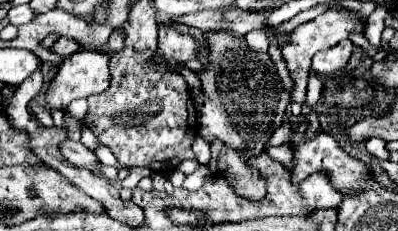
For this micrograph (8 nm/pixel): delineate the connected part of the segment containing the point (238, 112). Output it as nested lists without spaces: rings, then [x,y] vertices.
[[[227,31],[207,33],[205,35],[205,49],[207,49],[209,63],[197,71],[197,75],[201,79],[201,91],[203,93],[195,99],[197,117],[199,117],[199,135],[209,145],[215,139],[219,139],[223,143],[223,149],[219,151],[219,159],[217,159],[217,173],[221,173],[221,169],[223,169],[223,175],[229,181],[229,185],[233,185],[235,193],[249,199],[249,201],[261,201],[267,193],[265,179],[247,161],[261,155],[261,151],[265,151],[269,147],[269,137],[273,135],[273,131],[279,129],[281,125],[285,125],[287,103],[289,103],[291,95],[285,91],[269,53],[259,53],[259,51],[249,49],[245,37],[231,35]]]

